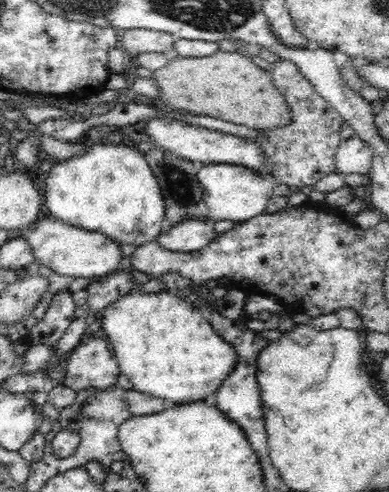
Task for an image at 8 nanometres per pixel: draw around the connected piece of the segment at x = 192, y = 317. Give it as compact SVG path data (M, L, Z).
M167 290L155 293L132 291L108 303L97 315L89 315L89 317L84 315L75 319L56 343L53 360L56 362L62 353L73 351L85 329L95 321L101 321L101 327L107 334L107 341L114 347L120 373L127 375L133 388L164 399L170 406L204 400L213 391L218 391L221 382L235 369L238 360L235 349L215 333L214 328L201 315L199 309L191 306L183 294L179 295L176 291Z

